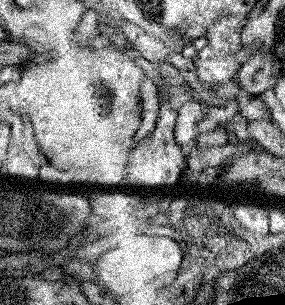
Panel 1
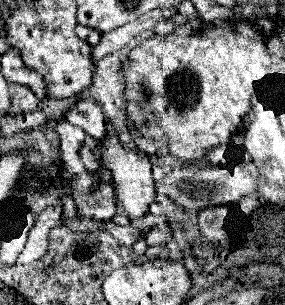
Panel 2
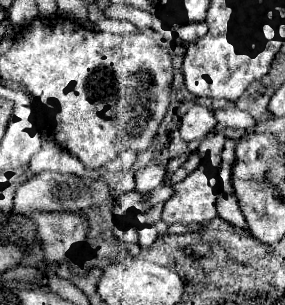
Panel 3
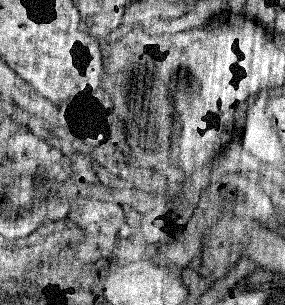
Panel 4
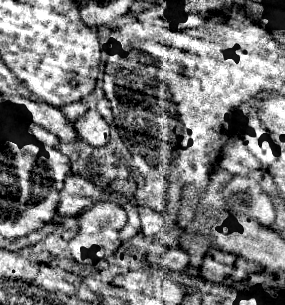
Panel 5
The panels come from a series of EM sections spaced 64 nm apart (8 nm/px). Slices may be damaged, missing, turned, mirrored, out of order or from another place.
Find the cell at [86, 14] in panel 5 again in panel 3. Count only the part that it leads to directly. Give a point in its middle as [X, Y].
[194, 30]

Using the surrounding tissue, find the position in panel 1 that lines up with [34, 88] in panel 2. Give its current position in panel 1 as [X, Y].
[247, 97]

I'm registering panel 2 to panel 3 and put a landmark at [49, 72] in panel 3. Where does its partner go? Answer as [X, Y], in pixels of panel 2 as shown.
[235, 72]

